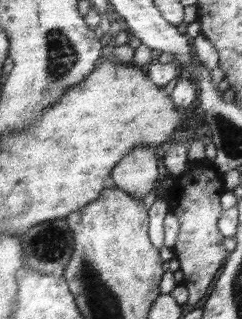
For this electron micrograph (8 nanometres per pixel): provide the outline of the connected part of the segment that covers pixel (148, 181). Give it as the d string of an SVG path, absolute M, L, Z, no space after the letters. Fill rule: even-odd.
M147 144L135 147L111 172L111 184L143 200L157 179L155 151Z

